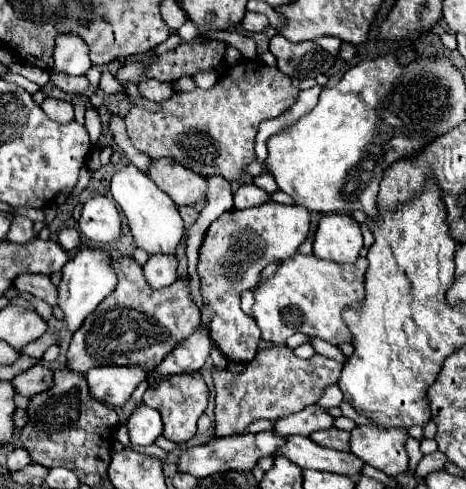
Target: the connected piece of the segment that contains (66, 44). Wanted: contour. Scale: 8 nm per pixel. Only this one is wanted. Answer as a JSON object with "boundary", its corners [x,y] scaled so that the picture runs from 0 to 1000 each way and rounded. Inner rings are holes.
{"boundary":[[[124,72],[116,129],[120,145],[137,145],[146,153],[180,153],[197,137],[189,92],[167,72]]]}

